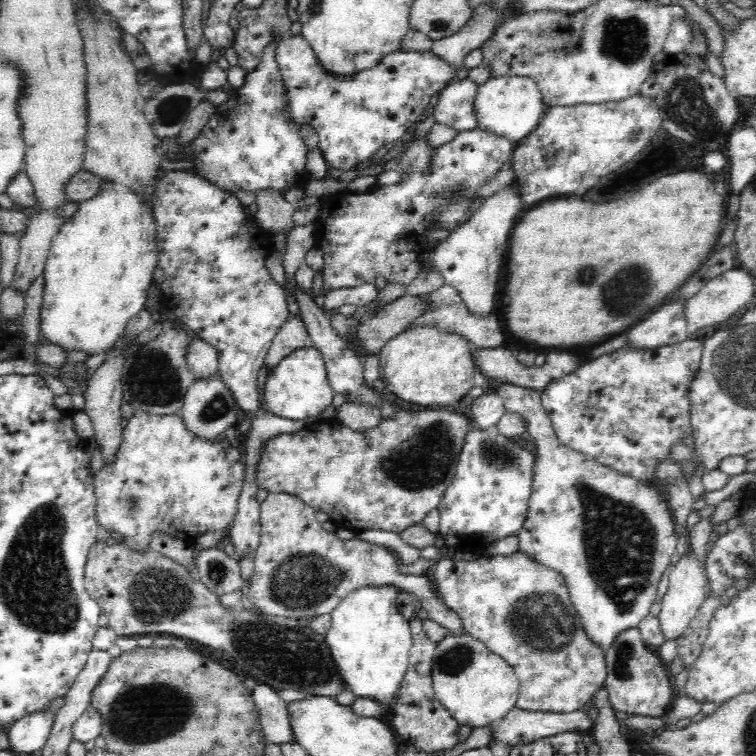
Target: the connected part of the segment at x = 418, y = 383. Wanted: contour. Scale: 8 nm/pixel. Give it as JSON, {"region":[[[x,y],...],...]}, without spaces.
{"region":[[[412,326],[389,340],[382,346],[379,356],[380,379],[384,381],[386,390],[396,394],[400,400],[420,404],[420,406],[444,406],[459,401],[470,389],[475,387],[475,364],[473,361],[472,346],[468,340],[438,330],[435,326]]]}

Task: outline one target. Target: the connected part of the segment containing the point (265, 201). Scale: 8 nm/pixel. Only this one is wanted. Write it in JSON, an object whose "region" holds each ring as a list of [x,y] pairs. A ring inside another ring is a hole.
{"region":[[[258,189],[255,197],[258,210],[254,217],[262,230],[273,234],[284,230],[288,238],[288,234],[295,227],[293,214],[296,204],[286,201],[283,192],[272,189]]]}

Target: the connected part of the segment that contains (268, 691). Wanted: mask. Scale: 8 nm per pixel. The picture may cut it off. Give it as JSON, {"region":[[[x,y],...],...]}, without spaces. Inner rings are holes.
{"region":[[[257,683],[253,688],[253,699],[266,741],[280,746],[294,742],[287,711],[289,704],[278,696],[278,691],[267,684]]]}

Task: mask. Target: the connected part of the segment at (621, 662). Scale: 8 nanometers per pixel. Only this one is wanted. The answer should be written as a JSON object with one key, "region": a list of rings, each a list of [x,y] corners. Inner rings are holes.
{"region":[[[639,627],[623,630],[615,636],[613,645],[605,650],[607,676],[604,685],[615,711],[622,711],[627,715],[661,718],[667,714],[676,697],[673,678],[669,669],[646,646]]]}

